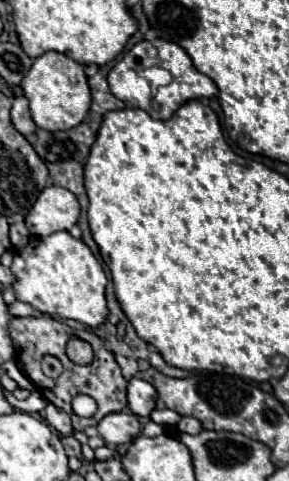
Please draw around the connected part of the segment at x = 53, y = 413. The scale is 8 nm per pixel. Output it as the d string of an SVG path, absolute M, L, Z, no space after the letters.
M48 403L48 407L44 409L44 419L60 433L60 435L72 435L74 429L72 429L72 423L68 419L68 415L64 411L60 411L58 407L54 407L52 403Z

